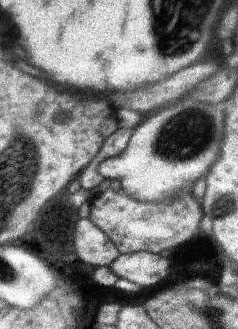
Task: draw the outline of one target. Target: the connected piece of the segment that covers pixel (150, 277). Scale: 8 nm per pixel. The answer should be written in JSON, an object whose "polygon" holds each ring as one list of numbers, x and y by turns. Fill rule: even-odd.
{"polygon":[[147,251,120,253,110,264,117,278,131,281,143,289,154,288,161,284,169,270,170,259]]}

